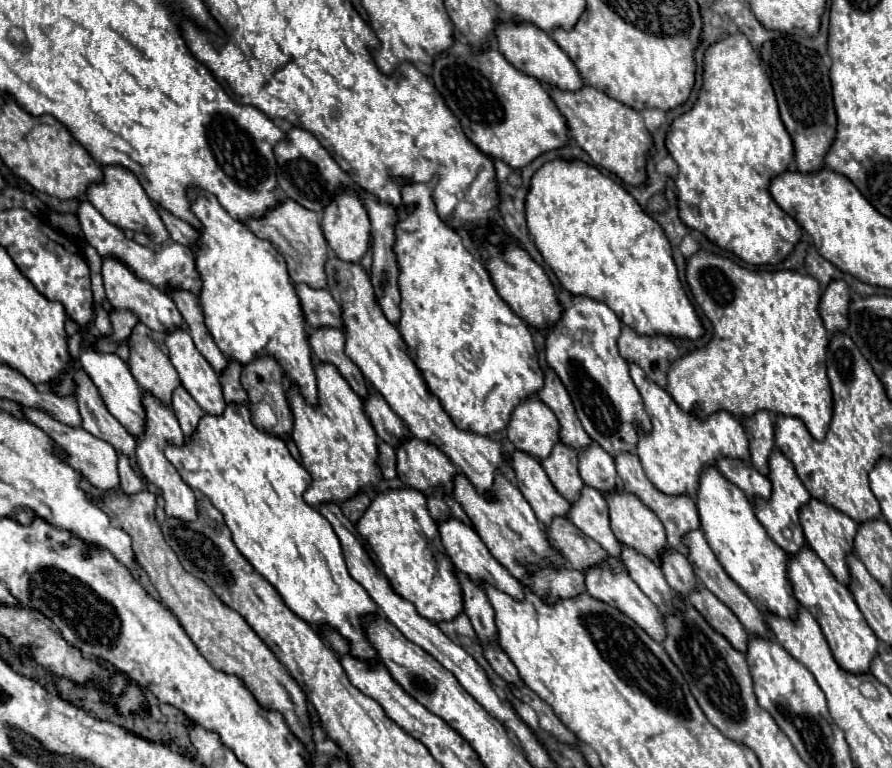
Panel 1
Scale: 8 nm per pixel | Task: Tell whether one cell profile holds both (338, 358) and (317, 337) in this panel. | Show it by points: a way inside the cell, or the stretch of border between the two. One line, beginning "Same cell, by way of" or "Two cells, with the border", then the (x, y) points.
Same cell, by way of (322, 354)

